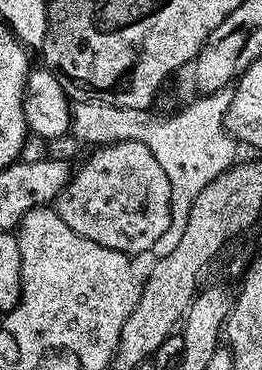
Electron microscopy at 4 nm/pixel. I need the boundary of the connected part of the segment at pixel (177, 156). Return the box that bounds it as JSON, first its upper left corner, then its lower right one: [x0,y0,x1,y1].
[70,88,238,259]

